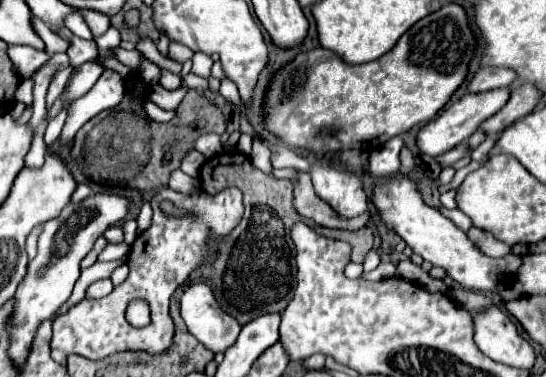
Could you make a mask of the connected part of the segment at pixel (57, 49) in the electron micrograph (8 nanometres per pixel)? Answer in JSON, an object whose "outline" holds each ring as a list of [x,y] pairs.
{"outline":[[[33,17],[33,25],[35,25],[35,31],[39,33],[39,37],[45,41],[45,50],[48,54],[54,55],[67,51],[70,43],[65,39],[61,39],[59,35],[55,35],[41,19]]]}

